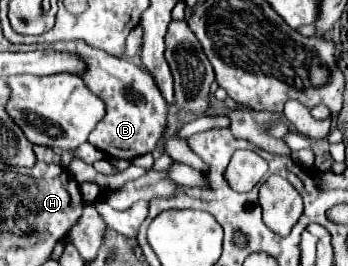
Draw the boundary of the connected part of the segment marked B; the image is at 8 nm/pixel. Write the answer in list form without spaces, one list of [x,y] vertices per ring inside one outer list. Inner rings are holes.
[[[60,41],[52,45],[44,45],[44,47],[78,55],[86,63],[84,73],[80,75],[82,81],[106,105],[106,115],[90,133],[88,143],[92,143],[96,149],[100,149],[108,157],[128,159],[128,161],[138,155],[154,151],[166,125],[166,101],[160,95],[148,71],[144,71],[142,67],[122,57],[112,57],[106,51],[94,49],[86,45],[84,41]]]

